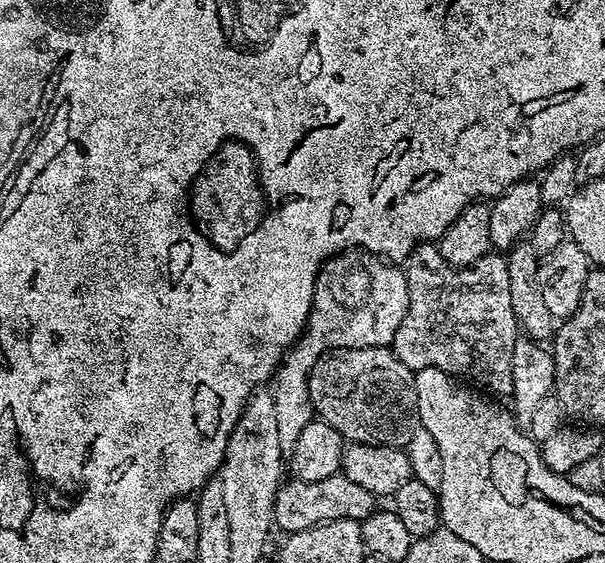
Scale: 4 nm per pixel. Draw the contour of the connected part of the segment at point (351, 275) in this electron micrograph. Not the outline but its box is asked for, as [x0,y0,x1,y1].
[271,249,407,452]

